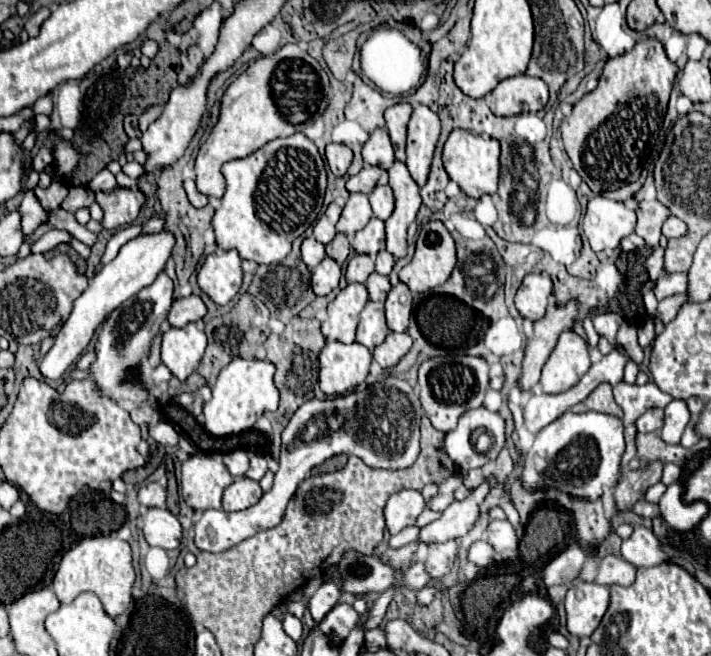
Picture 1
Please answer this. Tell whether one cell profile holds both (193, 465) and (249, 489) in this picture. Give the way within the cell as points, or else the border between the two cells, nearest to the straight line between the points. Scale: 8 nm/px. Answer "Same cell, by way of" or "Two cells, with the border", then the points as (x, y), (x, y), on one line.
Two cells, with the border (222, 509), (223, 492), (225, 491), (225, 488), (227, 488), (227, 486), (230, 486), (234, 482), (234, 477)

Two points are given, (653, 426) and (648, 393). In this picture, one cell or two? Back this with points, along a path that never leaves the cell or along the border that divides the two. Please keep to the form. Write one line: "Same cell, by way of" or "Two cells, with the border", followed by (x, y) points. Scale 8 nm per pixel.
Two cells, with the border (636, 431), (636, 421), (641, 417), (641, 414), (644, 414), (651, 408), (661, 407), (662, 409), (664, 409)

